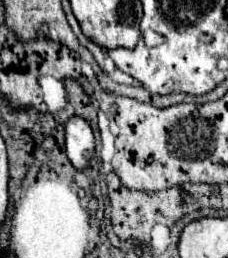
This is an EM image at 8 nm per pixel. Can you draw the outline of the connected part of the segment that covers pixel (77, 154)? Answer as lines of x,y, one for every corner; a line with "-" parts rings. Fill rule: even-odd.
75,114
65,122
65,150
75,168
85,168
95,154
95,140
89,122

